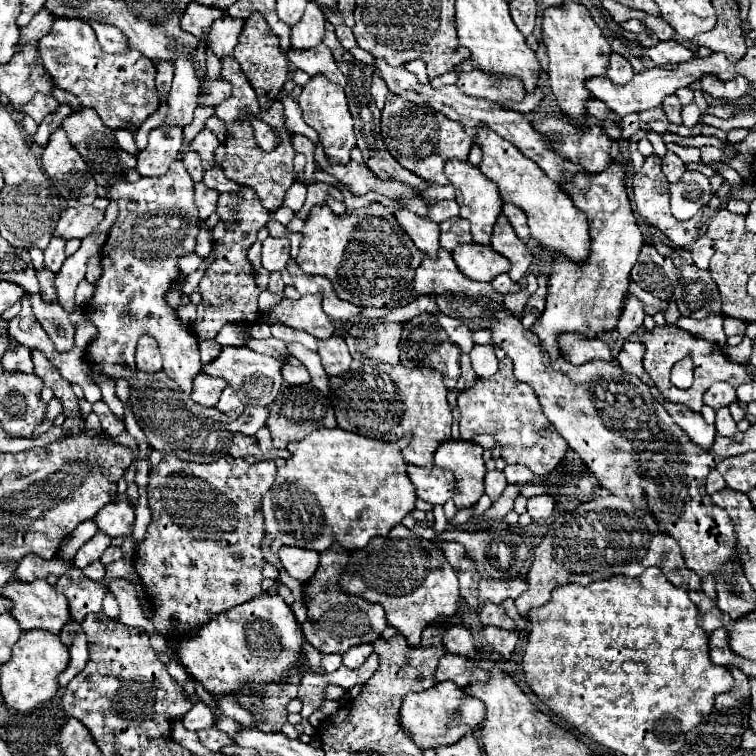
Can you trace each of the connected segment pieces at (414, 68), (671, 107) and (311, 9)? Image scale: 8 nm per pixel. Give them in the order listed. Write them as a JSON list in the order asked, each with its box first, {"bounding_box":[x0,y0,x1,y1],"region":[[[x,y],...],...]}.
[{"bounding_box":[405,59,429,81],"region":[[[415,59],[415,61],[409,61],[407,65],[405,65],[415,77],[419,77],[421,81],[429,81],[429,77],[427,77],[427,71],[425,71],[425,63],[421,61],[421,59]]]},{"bounding_box":[663,95,681,123],"region":[[[671,95],[671,97],[667,97],[667,99],[663,101],[663,111],[667,113],[669,121],[681,123],[681,103],[679,103],[679,99],[677,99],[675,95]]]},{"bounding_box":[291,3,325,49],"region":[[[309,3],[303,19],[291,27],[291,47],[311,49],[313,45],[323,43],[323,37],[325,37],[325,15],[317,3]]]}]

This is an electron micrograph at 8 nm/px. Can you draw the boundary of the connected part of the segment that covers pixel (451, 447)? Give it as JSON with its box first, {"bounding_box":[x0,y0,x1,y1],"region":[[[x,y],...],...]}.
{"bounding_box":[435,439,483,509],"region":[[[449,439],[435,451],[435,465],[451,469],[455,475],[453,501],[457,509],[473,507],[483,495],[483,447],[471,441]]]}

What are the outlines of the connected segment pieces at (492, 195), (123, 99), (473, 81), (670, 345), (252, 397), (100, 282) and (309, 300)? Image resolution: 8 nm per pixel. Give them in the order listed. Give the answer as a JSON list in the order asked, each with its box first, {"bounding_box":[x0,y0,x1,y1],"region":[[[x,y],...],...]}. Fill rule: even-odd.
[{"bounding_box":[445,159,503,245],"region":[[[449,159],[445,163],[445,175],[447,179],[451,181],[451,185],[455,187],[455,201],[459,203],[461,207],[461,217],[463,219],[469,219],[471,223],[471,235],[473,235],[473,241],[475,243],[483,243],[483,245],[489,245],[491,243],[491,233],[493,233],[493,225],[501,213],[501,205],[503,205],[503,199],[499,197],[499,191],[497,191],[497,185],[493,181],[489,181],[477,167],[473,167],[471,163],[467,161],[457,161],[457,159]]]},{"bounding_box":[37,19,159,129],"region":[[[53,19],[51,33],[37,43],[37,53],[53,83],[77,95],[83,107],[95,109],[111,129],[123,129],[127,123],[141,125],[159,107],[153,61],[133,49],[123,55],[105,53],[95,31],[83,19]]]},{"bounding_box":[457,71,525,103],"region":[[[469,71],[469,73],[459,73],[457,87],[469,95],[469,97],[481,97],[487,101],[495,103],[505,103],[505,101],[521,101],[525,91],[521,87],[519,79],[509,79],[509,77],[493,77],[483,71]]]},{"bounding_box":[637,325,751,411],"region":[[[663,325],[663,327],[655,327],[651,331],[643,329],[637,339],[645,345],[645,355],[643,355],[643,367],[645,371],[649,373],[649,377],[653,379],[655,387],[659,389],[659,393],[671,401],[671,403],[681,403],[693,411],[701,411],[703,407],[703,393],[717,381],[727,381],[731,383],[733,387],[741,385],[741,383],[747,383],[751,381],[751,375],[745,371],[743,365],[739,363],[733,363],[725,357],[723,349],[715,343],[709,343],[709,341],[703,341],[695,335],[691,335],[689,331],[683,331],[679,327],[671,327],[671,325]],[[683,357],[691,357],[693,363],[695,363],[695,383],[691,389],[687,391],[679,391],[671,381],[669,381],[669,373],[671,373],[671,367],[681,361]],[[673,387],[673,389],[669,389]]]},{"bounding_box":[203,347,289,407],"region":[[[223,347],[223,351],[219,353],[219,357],[205,365],[203,371],[209,373],[209,375],[215,375],[215,377],[223,377],[239,395],[239,399],[245,403],[245,405],[263,405],[263,407],[269,407],[281,385],[283,385],[283,375],[281,375],[281,369],[283,369],[283,361],[287,359],[289,355],[279,355],[279,357],[269,357],[269,355],[261,355],[261,353],[255,353],[247,347]]]},{"bounding_box":[85,161,201,393],"region":[[[173,161],[169,171],[161,177],[141,177],[139,181],[121,181],[109,187],[107,195],[109,201],[119,205],[119,215],[115,225],[109,231],[109,237],[101,251],[101,265],[103,273],[95,281],[95,297],[85,307],[87,319],[97,327],[97,337],[91,341],[91,345],[85,349],[87,361],[95,363],[103,373],[111,375],[113,379],[127,379],[129,385],[135,383],[135,347],[141,335],[151,335],[161,349],[163,355],[163,371],[169,379],[173,379],[181,391],[191,393],[191,379],[201,371],[199,361],[199,349],[195,335],[179,321],[177,313],[167,305],[165,293],[173,287],[179,271],[179,257],[195,251],[195,241],[199,233],[199,215],[195,209],[193,199],[193,179],[189,177],[183,161]]]},{"bounding_box":[267,295,335,339],"region":[[[303,295],[301,299],[283,297],[279,305],[271,309],[267,321],[281,321],[293,329],[307,331],[317,339],[329,339],[335,331],[333,321],[325,315],[319,295]]]}]

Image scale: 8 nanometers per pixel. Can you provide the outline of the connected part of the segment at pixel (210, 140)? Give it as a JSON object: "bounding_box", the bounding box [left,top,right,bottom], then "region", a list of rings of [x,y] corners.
{"bounding_box":[189,129,219,169],"region":[[[203,129],[191,143],[189,147],[193,151],[199,153],[201,161],[203,161],[203,169],[211,169],[215,165],[215,151],[219,147],[219,139],[209,131],[209,129]]]}

